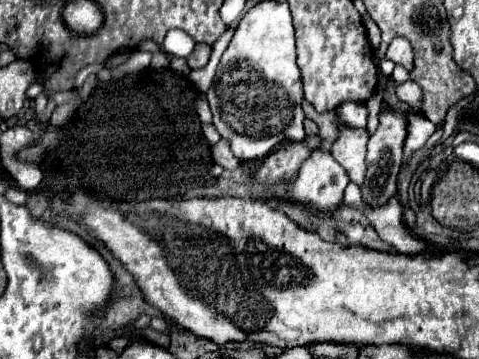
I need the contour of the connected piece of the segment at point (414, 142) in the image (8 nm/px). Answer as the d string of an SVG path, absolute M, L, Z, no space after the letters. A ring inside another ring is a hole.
M408 115L406 125L406 139L404 139L404 161L408 161L432 135L432 121L424 119L422 115Z

